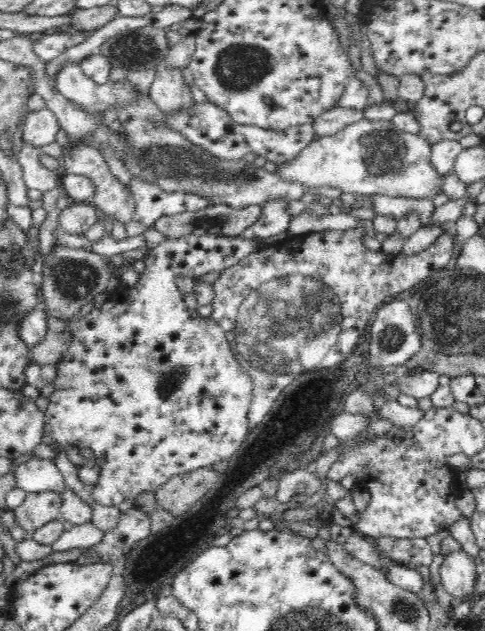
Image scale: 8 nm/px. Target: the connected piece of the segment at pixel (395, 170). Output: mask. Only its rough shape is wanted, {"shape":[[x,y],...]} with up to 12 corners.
{"shape":[[366,118],[319,136],[280,179],[432,199],[431,144]]}

